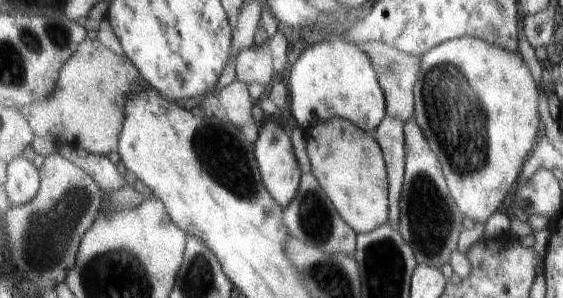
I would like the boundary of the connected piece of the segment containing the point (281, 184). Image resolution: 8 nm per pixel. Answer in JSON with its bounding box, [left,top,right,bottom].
[254,118,302,208]

